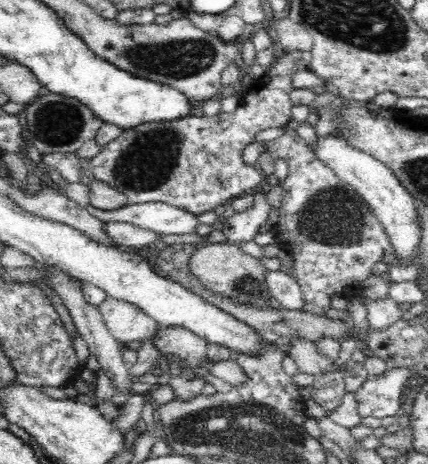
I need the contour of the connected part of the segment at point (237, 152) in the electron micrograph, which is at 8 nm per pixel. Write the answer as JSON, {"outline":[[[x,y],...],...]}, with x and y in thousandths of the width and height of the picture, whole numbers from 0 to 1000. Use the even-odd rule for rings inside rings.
{"outline":[[[692,106],[650,108],[643,134],[619,149],[617,159],[593,175],[586,192],[568,203],[547,241],[516,241],[509,250],[444,248],[407,263],[339,265],[280,284],[215,343],[189,343],[173,328],[107,330],[98,334],[96,347],[131,362],[131,369],[164,394],[187,392],[206,401],[220,390],[248,392],[248,399],[285,416],[299,440],[379,435],[453,463],[495,455],[509,442],[533,442],[535,433],[570,414],[593,414],[607,405],[624,384],[612,366],[570,351],[568,325],[577,313],[591,308],[589,300],[598,295],[598,287],[631,274],[666,274],[682,267],[678,235],[687,226],[678,220],[678,200],[689,192],[682,185],[682,157],[713,142],[706,131],[706,112]]]}

